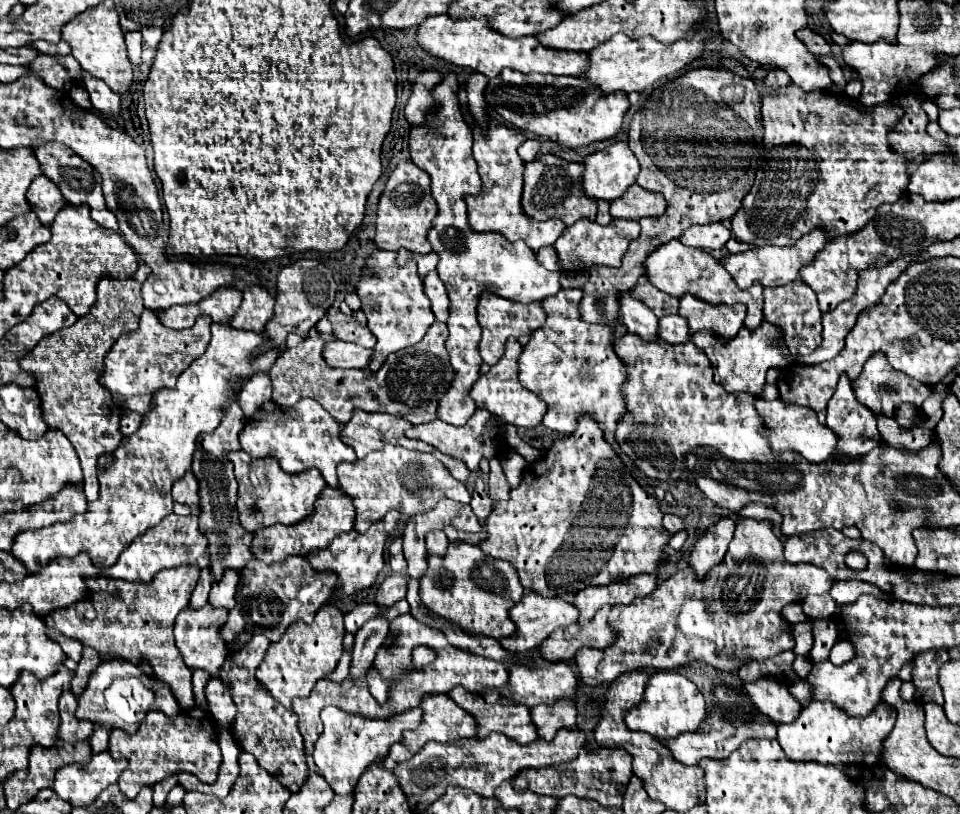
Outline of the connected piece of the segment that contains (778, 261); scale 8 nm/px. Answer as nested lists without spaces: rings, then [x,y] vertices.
[[[814,229],[812,233],[804,235],[802,239],[798,239],[794,245],[790,247],[776,247],[776,245],[764,245],[758,249],[748,249],[744,253],[736,253],[736,255],[728,255],[724,259],[720,259],[722,267],[730,273],[730,277],[736,281],[738,289],[748,289],[754,281],[762,283],[762,287],[778,287],[778,285],[786,285],[798,279],[798,271],[804,263],[812,261],[814,255],[826,245],[824,233],[820,229]]]

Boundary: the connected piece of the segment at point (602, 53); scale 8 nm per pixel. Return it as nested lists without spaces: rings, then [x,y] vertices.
[[[612,35],[612,39],[608,39],[608,43],[602,43],[594,49],[588,51],[590,57],[590,67],[584,71],[584,79],[598,87],[602,95],[614,93],[614,91],[622,91],[622,93],[630,93],[630,91],[642,91],[650,85],[656,83],[656,79],[662,77],[676,77],[678,73],[686,71],[686,65],[690,65],[702,51],[704,41],[702,39],[680,39],[672,45],[664,45],[664,43],[656,43],[654,39],[638,39],[632,41],[626,35]]]

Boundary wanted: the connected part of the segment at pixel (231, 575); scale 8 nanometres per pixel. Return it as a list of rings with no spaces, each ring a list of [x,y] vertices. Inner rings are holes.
[[[228,571],[228,575],[224,575],[224,579],[220,583],[212,585],[210,605],[230,609],[232,603],[234,603],[232,595],[236,593],[236,583],[240,583],[240,575],[236,571]]]

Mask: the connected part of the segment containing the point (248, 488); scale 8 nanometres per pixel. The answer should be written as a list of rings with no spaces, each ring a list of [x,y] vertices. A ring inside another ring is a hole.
[[[232,451],[228,459],[234,465],[234,475],[238,481],[238,513],[240,523],[246,531],[254,533],[260,527],[270,527],[276,523],[282,525],[294,525],[306,515],[312,513],[314,501],[318,499],[320,491],[326,487],[320,471],[308,469],[300,475],[288,475],[286,471],[280,471],[280,465],[276,459],[252,459],[246,451]]]

